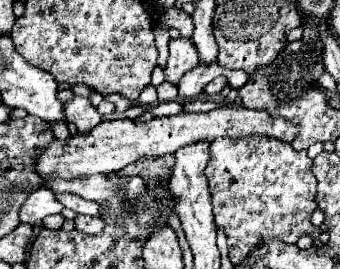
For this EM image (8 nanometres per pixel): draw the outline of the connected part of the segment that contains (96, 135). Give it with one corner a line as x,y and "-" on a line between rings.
223,106
203,114
177,114
165,118
151,118
147,122
133,120
105,120
91,130
89,136
75,136
67,142
55,140
55,146
47,146
37,162
37,170
47,176
63,174
63,178
79,176
79,174
103,174
123,170
141,158
159,158
165,154
173,154
179,148
203,140
215,140
219,136
253,136
265,134
279,138
283,142
291,142
297,136
297,126
283,120
273,118
263,110
249,110
243,106

